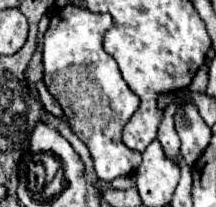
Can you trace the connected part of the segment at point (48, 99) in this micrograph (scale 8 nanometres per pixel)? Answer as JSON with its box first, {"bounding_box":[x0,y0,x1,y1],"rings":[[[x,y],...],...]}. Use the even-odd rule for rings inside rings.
{"bounding_box":[36,80,66,120],"rings":[[[40,80],[40,82],[36,82],[36,90],[38,90],[38,98],[40,98],[40,102],[42,102],[44,110],[48,110],[50,114],[60,116],[62,120],[66,120],[66,116],[64,116],[62,108],[60,108],[60,106],[58,106],[58,102],[54,100],[54,96],[46,90],[46,86],[44,86],[44,82],[42,82],[42,80]]]}

